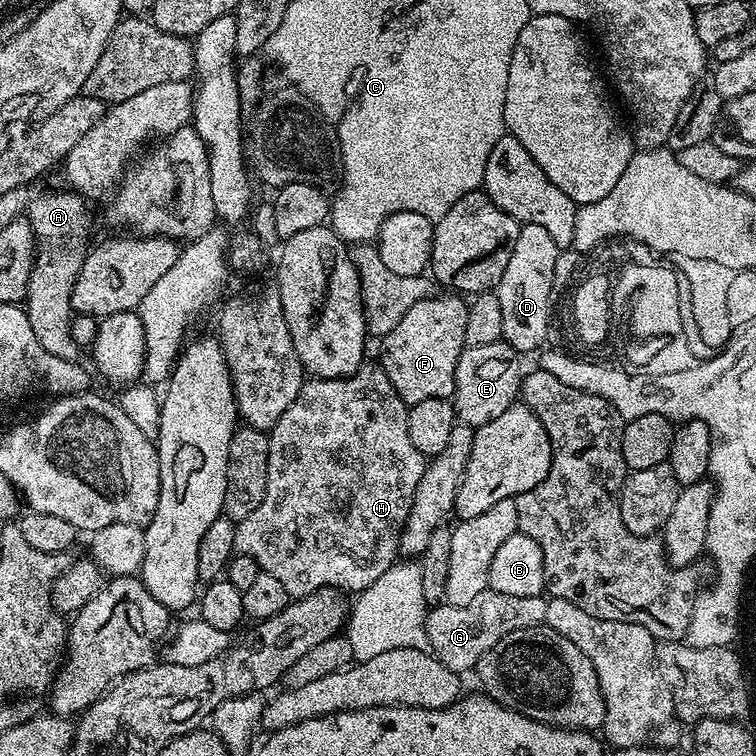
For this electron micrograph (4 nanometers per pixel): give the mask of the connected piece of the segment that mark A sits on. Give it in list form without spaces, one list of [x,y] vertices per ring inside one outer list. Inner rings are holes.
[[[65,190],[66,192],[46,192],[40,195],[38,198],[36,196],[31,197],[29,199],[29,205],[26,209],[26,216],[29,220],[29,223],[32,225],[32,232],[37,236],[37,254],[36,254],[36,263],[33,265],[31,272],[31,280],[28,283],[28,294],[25,301],[25,312],[30,318],[30,326],[33,327],[34,336],[38,339],[38,342],[42,343],[42,348],[50,352],[50,354],[54,354],[55,357],[66,358],[67,360],[76,360],[80,353],[80,347],[77,345],[73,336],[70,334],[70,328],[72,324],[72,319],[74,317],[74,313],[72,310],[72,294],[74,288],[74,282],[77,281],[77,276],[81,272],[82,262],[88,256],[90,251],[90,234],[92,232],[92,218],[90,216],[89,210],[86,208],[87,203],[84,197],[77,194],[73,190]]]

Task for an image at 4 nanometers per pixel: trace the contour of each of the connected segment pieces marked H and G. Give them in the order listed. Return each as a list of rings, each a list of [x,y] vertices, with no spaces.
[[[362,366],[353,376],[329,380],[309,379],[301,386],[298,398],[288,407],[286,414],[282,414],[282,418],[278,418],[278,422],[267,433],[269,452],[265,497],[256,510],[236,524],[234,546],[239,555],[254,558],[261,572],[274,574],[274,578],[278,578],[278,582],[288,588],[289,597],[308,596],[311,592],[323,588],[339,588],[348,594],[359,594],[378,578],[382,578],[382,574],[386,574],[386,570],[397,563],[400,535],[410,514],[414,490],[418,490],[418,482],[424,473],[426,458],[416,449],[414,442],[410,442],[409,405],[396,393],[383,367],[368,367]]]
[[[485,590],[482,594],[478,594],[478,598],[474,598],[474,602],[470,602],[466,606],[454,606],[447,602],[441,602],[435,605],[424,617],[428,647],[432,655],[437,656],[451,672],[457,674],[471,673],[482,658],[482,654],[486,654],[491,648],[495,648],[498,642],[502,642],[502,638],[506,638],[506,634],[510,634],[514,630],[530,630],[530,626],[543,624],[546,618],[547,605],[548,600],[543,595],[522,597],[515,594],[496,593],[491,590]]]

